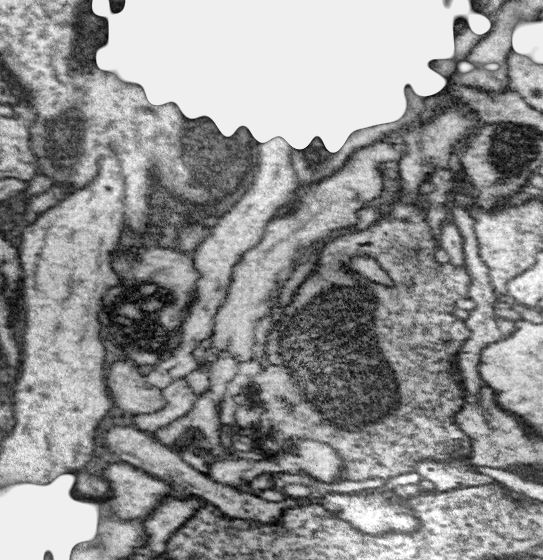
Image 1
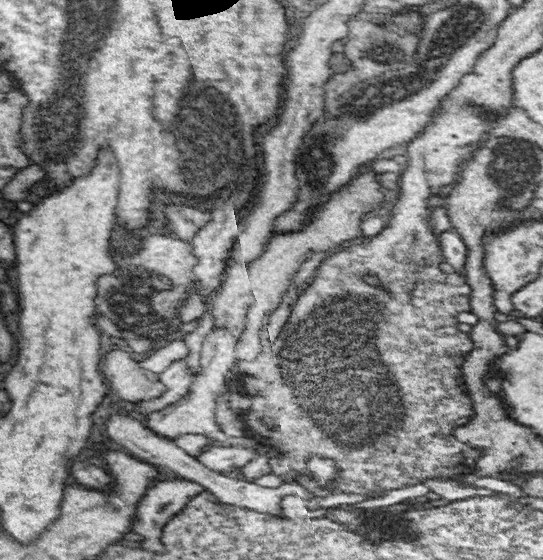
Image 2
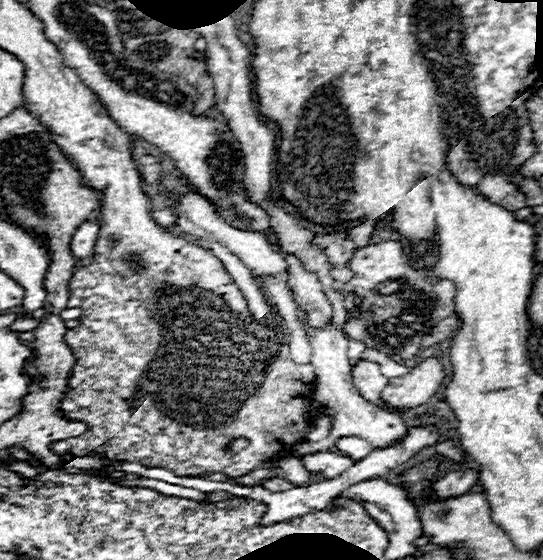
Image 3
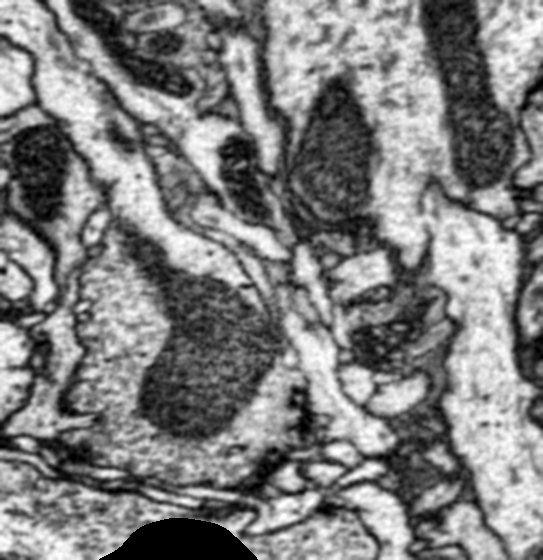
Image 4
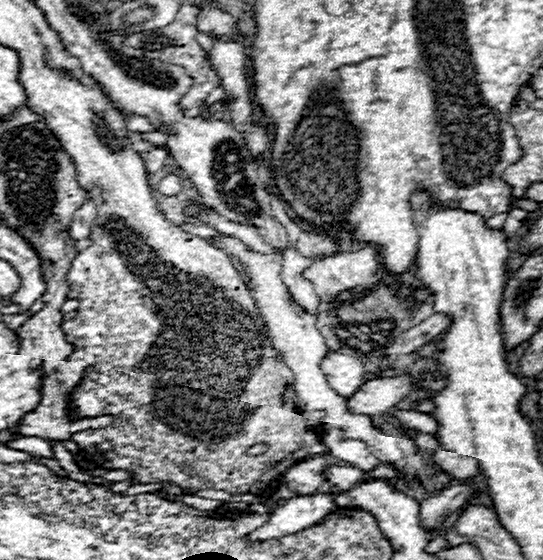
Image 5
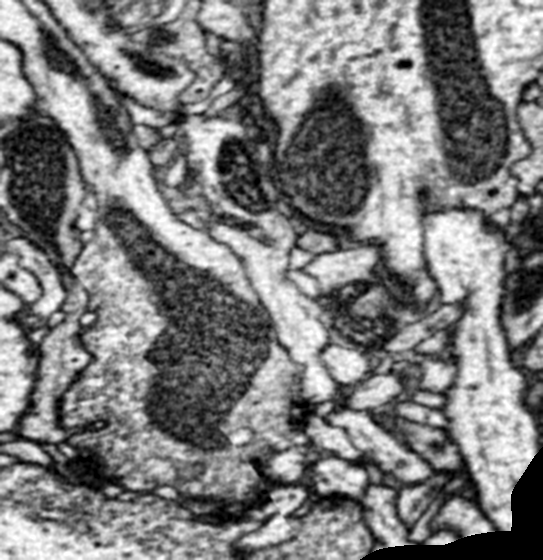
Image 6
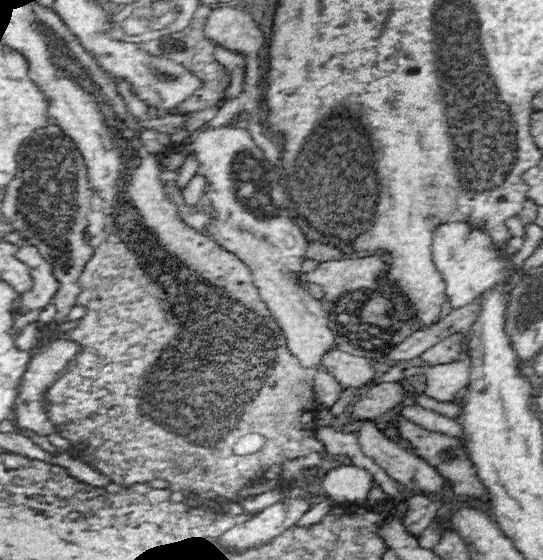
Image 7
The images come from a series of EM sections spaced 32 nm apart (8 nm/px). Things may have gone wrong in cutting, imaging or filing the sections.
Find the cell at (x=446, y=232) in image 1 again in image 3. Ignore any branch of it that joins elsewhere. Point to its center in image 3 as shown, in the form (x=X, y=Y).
(x=82, y=245)

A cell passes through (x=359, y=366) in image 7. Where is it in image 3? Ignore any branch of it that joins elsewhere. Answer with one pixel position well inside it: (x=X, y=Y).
(x=367, y=376)

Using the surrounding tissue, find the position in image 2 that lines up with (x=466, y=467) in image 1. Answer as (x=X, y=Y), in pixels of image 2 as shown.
(x=470, y=480)

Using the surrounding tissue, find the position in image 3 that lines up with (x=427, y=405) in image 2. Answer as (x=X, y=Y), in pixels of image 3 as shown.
(x=109, y=400)

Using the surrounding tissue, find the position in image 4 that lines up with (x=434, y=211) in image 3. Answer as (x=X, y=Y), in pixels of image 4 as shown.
(x=424, y=219)

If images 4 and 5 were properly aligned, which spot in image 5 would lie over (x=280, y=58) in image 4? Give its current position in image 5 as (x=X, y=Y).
(x=267, y=55)

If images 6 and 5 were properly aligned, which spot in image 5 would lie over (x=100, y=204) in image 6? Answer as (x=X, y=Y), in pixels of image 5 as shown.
(x=95, y=209)

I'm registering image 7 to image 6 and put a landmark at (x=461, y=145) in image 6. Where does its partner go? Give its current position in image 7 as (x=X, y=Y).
(x=469, y=153)

